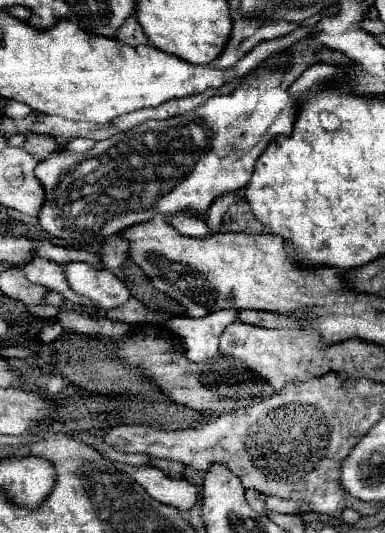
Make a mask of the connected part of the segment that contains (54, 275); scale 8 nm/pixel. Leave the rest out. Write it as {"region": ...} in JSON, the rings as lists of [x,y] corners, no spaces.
{"region":[[[34,256],[32,262],[24,264],[24,272],[26,272],[26,278],[28,278],[30,282],[43,285],[46,290],[60,292],[64,298],[72,300],[74,304],[97,307],[87,298],[76,296],[76,294],[68,288],[68,282],[66,282],[66,278],[64,278],[62,268],[60,268],[56,262],[52,262],[52,260]]]}

